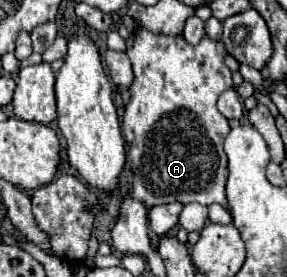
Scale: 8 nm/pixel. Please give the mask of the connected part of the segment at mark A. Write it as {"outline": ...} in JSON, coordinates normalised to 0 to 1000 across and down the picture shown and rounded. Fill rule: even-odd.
{"outline":[[[477,101],[467,112],[463,170],[443,177],[443,199],[456,213],[456,235],[463,235],[463,300],[449,314],[456,329],[456,357],[436,386],[436,415],[429,415],[429,495],[443,509],[443,531],[449,531],[449,574],[456,574],[456,610],[463,610],[463,704],[470,718],[498,726],[512,747],[540,747],[540,740],[561,740],[561,733],[603,733],[603,726],[624,726],[624,733],[666,733],[666,726],[686,726],[700,740],[742,740],[742,733],[763,733],[777,755],[798,755],[798,733],[791,733],[791,711],[784,711],[784,653],[791,653],[791,567],[777,552],[777,502],[784,487],[805,473],[791,430],[763,408],[756,394],[756,350],[791,329],[798,314],[812,314],[812,292],[805,292],[805,256],[791,249],[784,235],[784,170],[770,170],[770,148],[742,148],[728,141],[721,126],[686,155],[686,162],[659,162],[645,155],[645,141],[631,126],[592,130],[564,123],[537,123],[505,101]]]}

